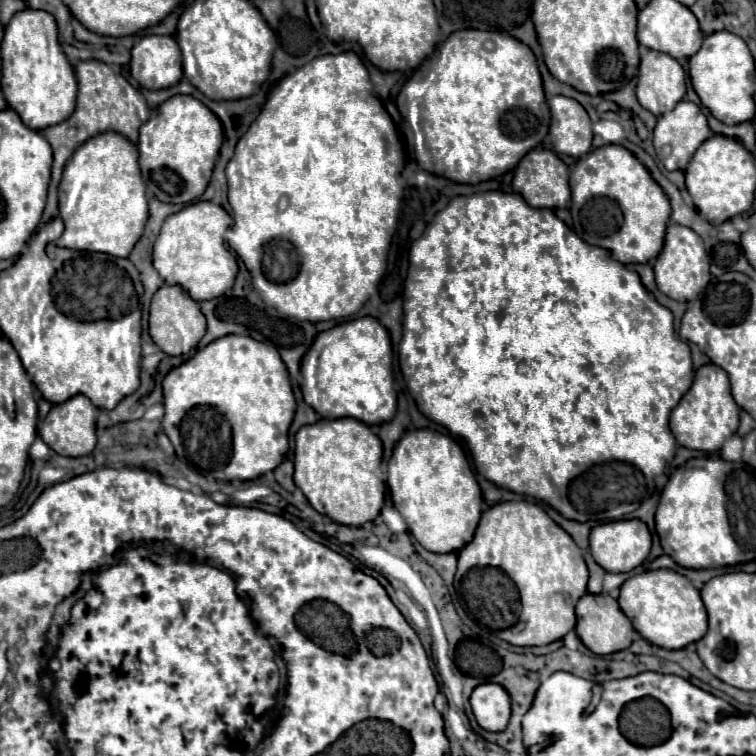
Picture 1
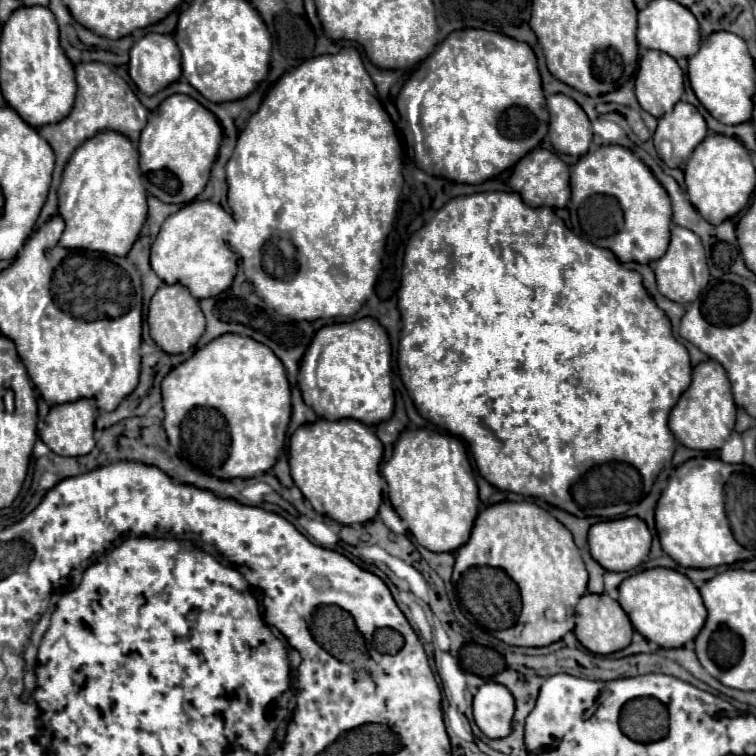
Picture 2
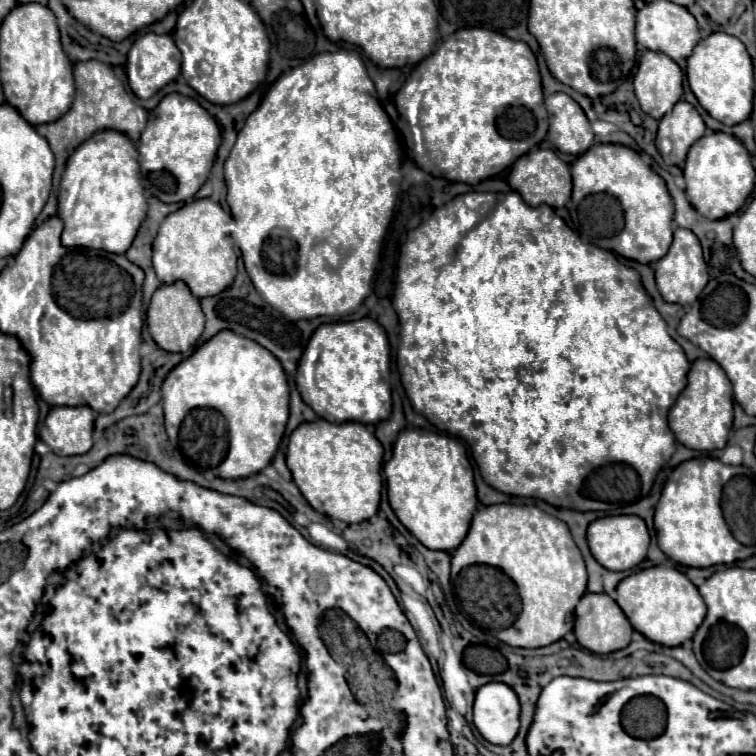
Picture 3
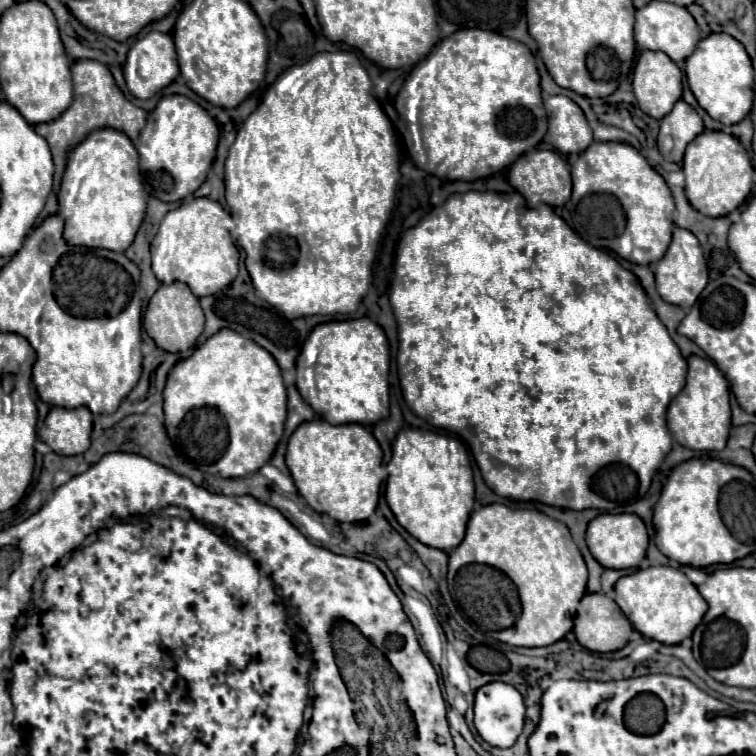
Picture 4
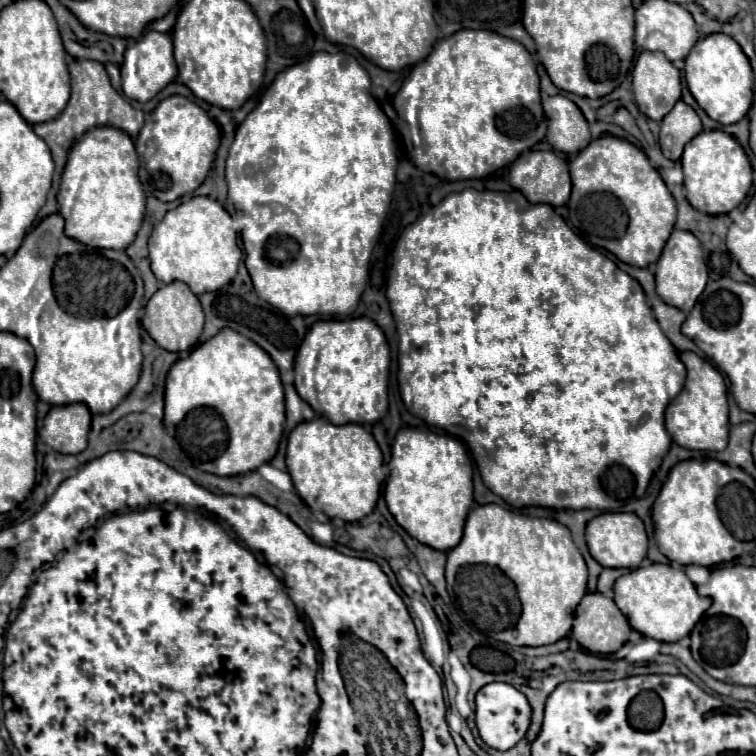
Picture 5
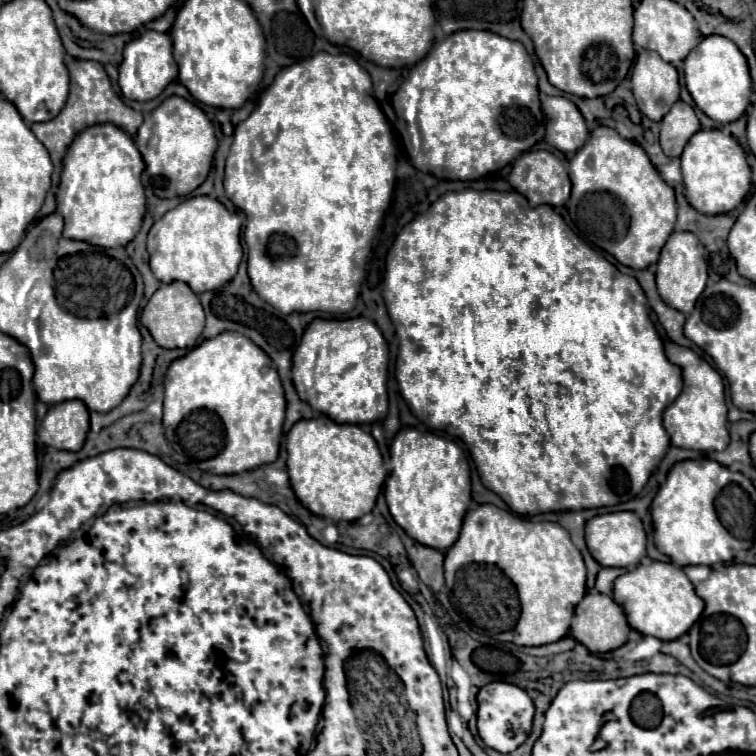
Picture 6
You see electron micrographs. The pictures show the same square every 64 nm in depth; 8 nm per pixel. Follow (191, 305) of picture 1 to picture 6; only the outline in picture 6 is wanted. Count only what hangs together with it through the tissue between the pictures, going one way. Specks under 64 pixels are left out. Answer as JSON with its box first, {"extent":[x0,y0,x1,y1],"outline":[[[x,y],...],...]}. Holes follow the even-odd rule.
{"extent":[140,282,204,348],"outline":[[[172,282],[172,284],[162,284],[154,296],[148,300],[140,314],[140,322],[148,328],[152,338],[156,340],[158,346],[162,348],[192,348],[204,330],[204,310],[198,300],[196,304],[196,294],[188,288],[184,282]]]}

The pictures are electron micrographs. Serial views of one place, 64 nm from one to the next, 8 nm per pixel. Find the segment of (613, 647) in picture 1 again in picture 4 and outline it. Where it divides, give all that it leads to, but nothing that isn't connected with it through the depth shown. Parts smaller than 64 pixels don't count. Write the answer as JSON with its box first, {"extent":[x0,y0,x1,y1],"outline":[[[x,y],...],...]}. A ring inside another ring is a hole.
{"extent":[574,592,634,654],"outline":[[[598,592],[598,594],[586,594],[576,610],[576,618],[574,618],[574,634],[578,638],[578,642],[588,648],[590,652],[598,652],[598,654],[606,654],[606,652],[614,652],[620,650],[628,644],[630,634],[634,632],[632,624],[628,622],[628,618],[624,616],[624,612],[620,612],[618,604],[608,598],[606,594]]]}

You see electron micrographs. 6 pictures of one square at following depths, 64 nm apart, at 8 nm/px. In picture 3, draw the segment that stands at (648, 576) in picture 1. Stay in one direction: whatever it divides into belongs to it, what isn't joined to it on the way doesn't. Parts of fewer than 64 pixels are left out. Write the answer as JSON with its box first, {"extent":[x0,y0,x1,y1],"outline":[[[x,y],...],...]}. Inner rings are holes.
{"extent":[616,566,706,646],"outline":[[[652,566],[630,574],[618,584],[616,602],[628,616],[630,624],[648,640],[662,646],[680,646],[690,640],[706,616],[706,604],[698,588],[674,567]]]}

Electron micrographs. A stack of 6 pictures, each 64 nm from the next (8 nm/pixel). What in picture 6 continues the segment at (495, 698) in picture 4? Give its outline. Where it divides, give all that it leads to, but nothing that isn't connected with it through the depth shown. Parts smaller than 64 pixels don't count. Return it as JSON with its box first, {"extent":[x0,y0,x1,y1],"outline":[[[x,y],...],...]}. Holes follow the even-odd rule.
{"extent":[478,682,534,754],"outline":[[[490,682],[478,692],[478,734],[486,746],[508,754],[514,752],[528,736],[532,728],[534,704],[530,696],[508,682]]]}

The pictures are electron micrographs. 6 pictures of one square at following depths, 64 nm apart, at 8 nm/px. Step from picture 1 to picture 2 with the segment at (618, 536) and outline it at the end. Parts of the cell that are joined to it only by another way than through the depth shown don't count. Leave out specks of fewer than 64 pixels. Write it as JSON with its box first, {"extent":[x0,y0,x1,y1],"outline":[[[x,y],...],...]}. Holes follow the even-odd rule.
{"extent":[588,516,652,572],"outline":[[[634,516],[598,522],[590,528],[590,534],[588,534],[588,546],[590,546],[592,558],[610,572],[628,572],[628,570],[640,566],[650,552],[650,540],[652,540],[652,536],[650,536],[646,522],[640,518],[634,518]]]}

